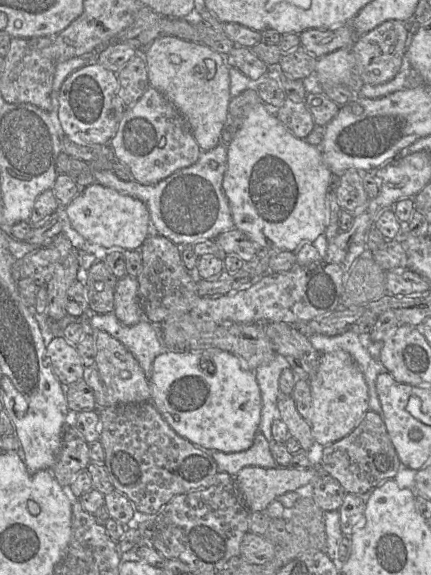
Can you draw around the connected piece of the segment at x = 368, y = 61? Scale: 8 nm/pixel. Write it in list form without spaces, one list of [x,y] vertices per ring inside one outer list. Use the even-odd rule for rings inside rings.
[[[389,20],[380,24],[365,35],[356,38],[356,42],[351,47],[355,58],[354,72],[358,74],[364,84],[383,84],[392,80],[397,75],[406,52],[408,32],[408,23]]]

